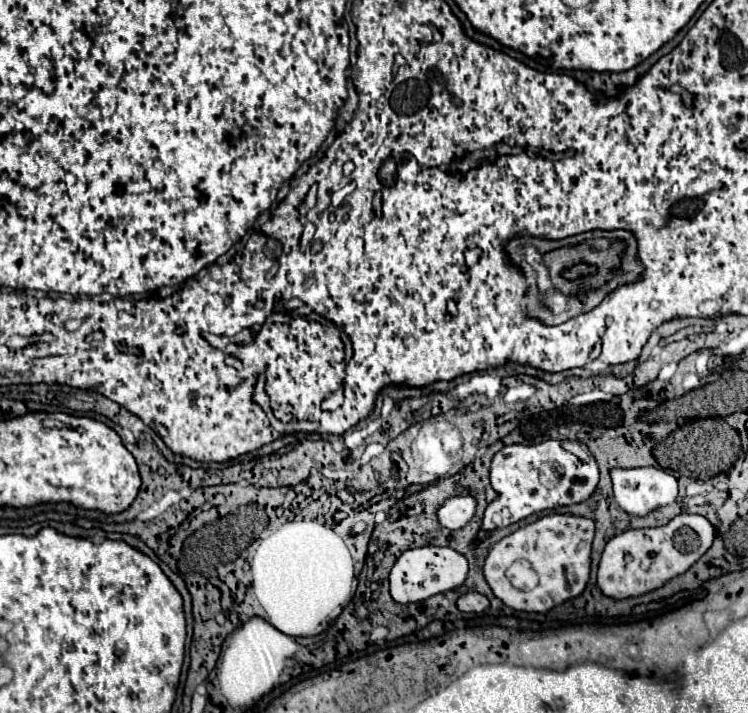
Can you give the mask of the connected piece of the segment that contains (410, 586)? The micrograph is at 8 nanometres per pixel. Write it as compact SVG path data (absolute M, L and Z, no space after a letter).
M420 547L405 551L390 571L390 595L396 603L420 603L436 593L446 593L460 587L468 575L468 561L450 547Z

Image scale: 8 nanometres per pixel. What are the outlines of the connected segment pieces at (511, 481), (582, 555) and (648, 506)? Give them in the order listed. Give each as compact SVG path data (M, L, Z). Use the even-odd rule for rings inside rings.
M550 439L550 441L538 443L538 445L506 445L502 451L498 451L494 455L492 467L490 467L490 481L492 481L494 491L498 491L498 499L494 499L486 507L482 527L480 527L474 543L478 545L480 541L486 541L494 529L502 529L512 523L518 523L518 521L530 517L532 513L586 501L598 485L598 479L600 479L598 465L596 465L594 457L590 457L588 461L582 461L578 455L574 455L574 451L572 451L574 447L586 449L586 445L582 445L578 441ZM542 465L562 465L564 467L564 473L560 475L558 483L552 485L550 489L540 483L540 467Z
M546 515L498 541L486 557L483 573L494 595L500 601L504 601L508 607L528 613L546 613L556 605L582 595L582 591L586 589L586 583L590 579L592 537L594 537L592 519L574 517L574 515ZM516 559L530 561L532 569L538 573L540 583L532 591L522 593L520 589L512 587L512 583L506 579L504 573Z
M658 467L612 469L610 477L618 507L632 517L646 517L678 496L676 478Z

